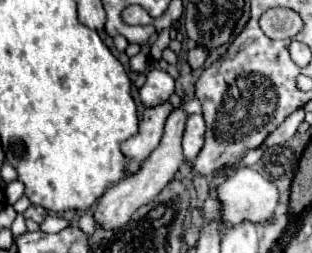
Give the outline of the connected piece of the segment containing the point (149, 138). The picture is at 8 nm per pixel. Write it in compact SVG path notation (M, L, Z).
M162 104L162 106L154 106L154 108L144 110L138 134L134 134L130 140L126 140L122 144L122 152L128 158L126 174L138 172L142 162L160 144L160 138L162 138L162 132L164 132L164 122L166 122L170 110L172 110L170 104Z

